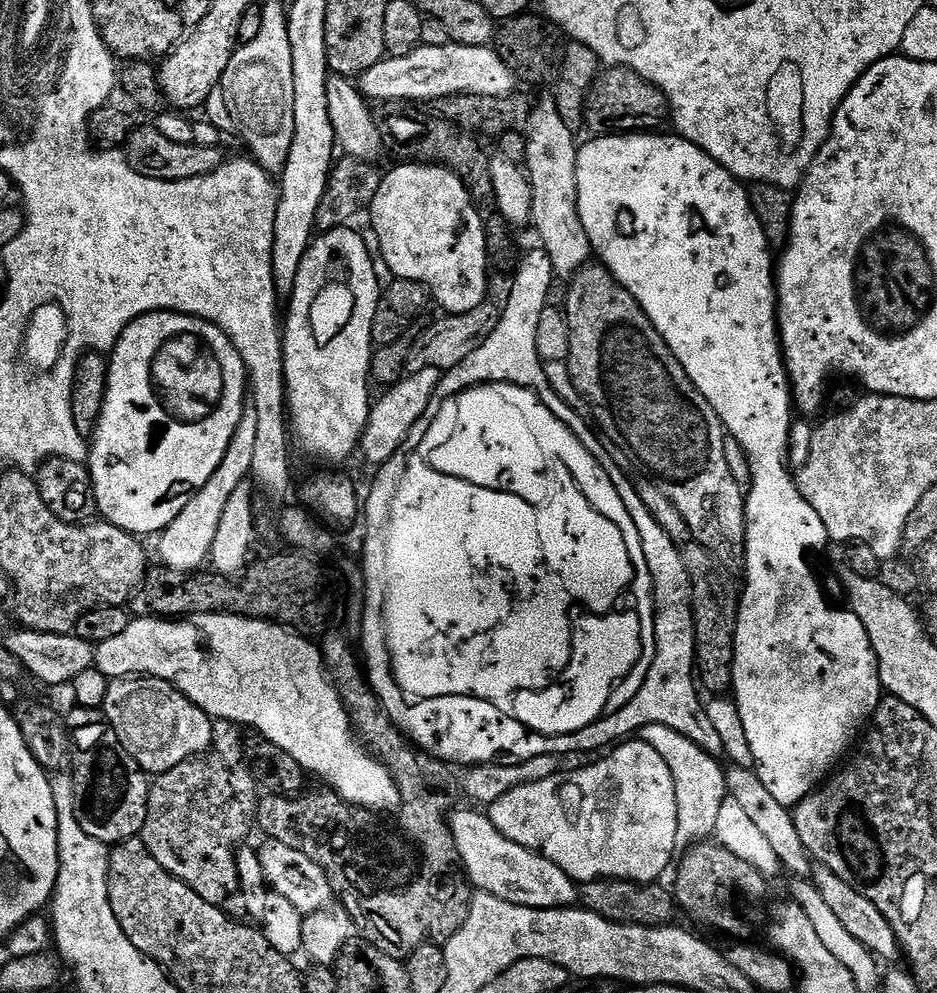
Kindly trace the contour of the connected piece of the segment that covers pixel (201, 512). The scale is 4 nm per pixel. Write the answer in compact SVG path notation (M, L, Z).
M252 406L245 407L242 422L238 422L238 430L234 430L234 438L230 438L230 446L226 446L226 454L218 470L210 474L210 482L206 482L206 486L202 486L202 490L198 490L198 494L194 494L194 498L186 502L186 510L182 510L182 514L178 514L178 518L174 518L174 522L170 522L170 526L159 533L161 560L159 563L163 567L182 573L194 573L205 567L214 546L218 522L225 512L230 494L252 475L257 431L258 414Z

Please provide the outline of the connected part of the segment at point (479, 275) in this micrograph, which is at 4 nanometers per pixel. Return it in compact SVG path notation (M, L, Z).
M400 162L383 173L378 194L370 209L372 228L380 243L379 259L398 280L412 280L430 293L431 299L444 307L445 313L457 316L474 310L489 299L488 248L490 237L486 231L485 217L480 217L478 207L468 188L448 168L439 164L409 164Z

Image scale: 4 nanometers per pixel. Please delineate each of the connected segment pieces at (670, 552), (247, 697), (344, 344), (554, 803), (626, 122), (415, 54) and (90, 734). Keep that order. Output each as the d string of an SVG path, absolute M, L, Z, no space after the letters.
M535 247L521 258L520 265L516 268L516 277L512 280L508 301L500 308L500 321L498 326L494 326L494 334L490 334L490 338L486 338L486 342L482 342L482 346L478 346L474 354L468 355L463 362L458 362L458 366L449 368L441 375L438 386L434 390L434 398L430 398L429 411L439 407L445 397L451 397L452 393L458 392L460 388L480 380L492 380L496 384L513 384L530 389L540 397L541 402L550 410L550 414L554 414L554 418L572 424L570 432L576 431L577 435L581 436L581 439L585 440L589 448L592 448L600 458L601 464L608 468L609 476L615 480L616 487L620 488L620 494L628 504L628 512L632 514L638 526L639 537L642 538L642 554L646 554L646 566L650 570L652 579L652 603L656 613L656 629L652 631L652 656L648 662L646 686L634 702L626 702L626 706L622 706L616 714L612 714L608 724L604 724L604 728L588 728L588 732L580 732L580 754L596 751L599 753L639 733L640 729L646 726L661 724L670 726L670 730L678 730L678 734L690 738L690 742L697 744L706 754L715 758L723 757L722 738L714 731L714 725L710 722L702 700L700 704L701 693L698 691L698 680L694 675L696 624L692 621L692 583L690 574L686 574L686 566L682 566L682 554L670 538L670 534L666 534L666 530L658 526L658 522L654 522L650 510L646 510L642 498L638 498L635 483L631 479L628 481L627 474L619 468L619 464L612 457L613 453L609 445L602 442L601 437L594 431L593 425L587 419L584 421L575 412L577 409L573 405L567 404L552 389L546 378L545 363L537 350L538 318L542 318L542 310L549 307L548 291L552 288L556 271L550 262L550 254L546 254L544 247Z
M205 615L197 620L136 618L122 634L95 645L94 667L109 678L140 677L170 682L213 721L229 720L245 729L252 728L248 730L265 736L274 746L282 746L294 762L304 767L305 773L321 776L328 783L325 785L353 808L364 808L373 814L395 813L400 806L400 791L390 770L358 739L340 692L324 666L321 649L298 633L283 623L240 616Z
M352 226L320 232L298 266L298 282L287 301L286 319L282 324L284 341L284 386L288 398L290 436L295 447L312 460L340 464L360 447L368 421L371 360L374 353L372 327L376 307L382 299L382 284L376 277L377 261L368 253L368 244Z
M639 738L617 743L604 755L585 768L576 768L573 772L561 770L555 776L542 778L542 782L514 786L514 790L502 794L502 798L487 809L486 815L503 836L510 838L510 842L518 842L518 846L526 846L550 858L554 866L580 884L589 884L592 880L657 883L660 875L673 867L678 852L678 802L674 802L674 778L670 778L670 766L666 766L662 754L658 754L654 746Z
M608 66L601 71L588 92L588 100L584 103L584 123L587 131L596 136L614 136L617 134L652 134L669 119L668 100L660 89L655 88L646 78L642 78L634 70L619 66Z
M461 44L446 46L423 46L415 48L405 56L388 56L379 60L370 70L358 78L358 87L365 100L369 102L387 102L402 100L421 102L433 100L439 102L446 96L462 94L482 94L483 96L510 96L517 91L518 78L502 62L495 47L475 48Z
M73 707L73 712L67 713L67 727L70 729L70 775L74 782L74 810L76 811L76 821L78 826L82 826L82 830L86 830L86 834L90 834L90 838L98 838L98 842L106 845L120 844L123 840L137 839L143 833L144 823L146 822L146 814L148 813L148 790L150 787L149 777L138 766L138 762L134 762L134 758L130 758L130 754L122 746L122 742L118 742L118 734L114 734L112 727L105 722L103 711L95 708Z

